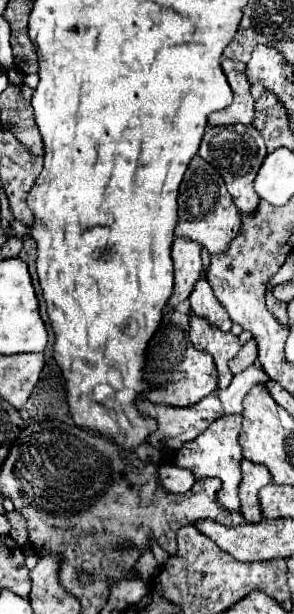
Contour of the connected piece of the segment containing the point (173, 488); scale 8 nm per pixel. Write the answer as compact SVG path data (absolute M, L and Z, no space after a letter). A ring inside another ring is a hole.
M163 464L163 466L159 466L159 482L169 492L187 492L193 486L195 478L185 468L179 468L173 464Z

